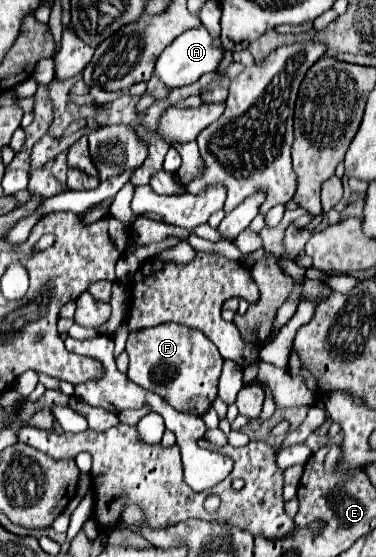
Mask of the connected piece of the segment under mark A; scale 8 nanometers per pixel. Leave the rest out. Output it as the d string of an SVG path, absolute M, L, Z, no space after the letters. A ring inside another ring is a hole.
M199 26L199 28L191 28L187 32L183 32L181 36L177 36L175 42L171 42L159 56L157 60L157 68L155 68L155 74L161 78L161 82L165 82L167 86L171 88L181 88L181 86L187 86L187 84L193 84L197 82L203 74L209 74L209 72L215 72L217 66L221 64L223 60L223 44L219 38L211 36L207 32L205 26Z

